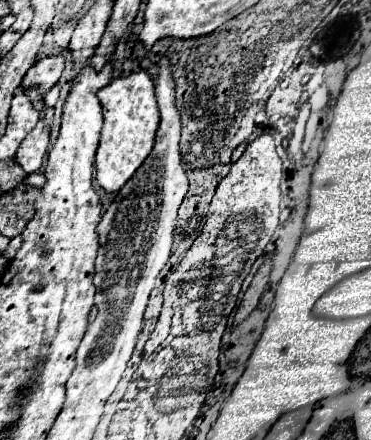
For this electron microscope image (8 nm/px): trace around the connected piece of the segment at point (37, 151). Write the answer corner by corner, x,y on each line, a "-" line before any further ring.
42,121
26,135
26,139
20,143
16,151
16,161
26,173
36,173
42,165
44,153
48,147
48,131
44,129

